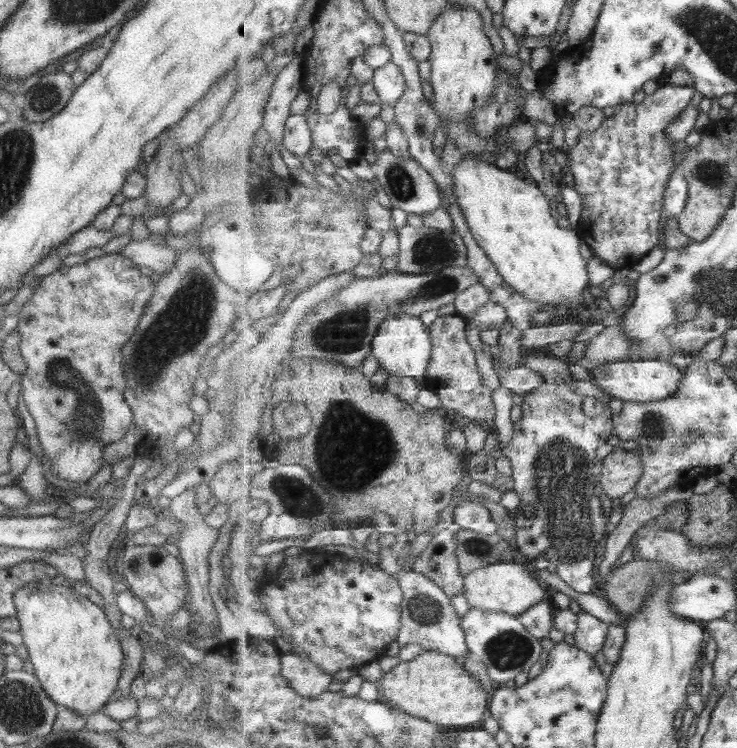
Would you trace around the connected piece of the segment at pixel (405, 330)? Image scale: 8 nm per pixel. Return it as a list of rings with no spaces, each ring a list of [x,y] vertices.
[[[403,314],[387,318],[383,322],[373,340],[371,354],[377,358],[379,366],[387,370],[389,375],[416,377],[425,376],[433,352],[434,344],[429,328],[425,327],[419,317]]]

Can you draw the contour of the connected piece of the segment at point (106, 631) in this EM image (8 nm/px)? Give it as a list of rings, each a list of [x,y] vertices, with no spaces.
[[[45,579],[26,582],[15,590],[12,601],[33,674],[47,696],[80,715],[99,711],[112,699],[124,661],[118,636],[103,609],[73,587],[54,586]]]

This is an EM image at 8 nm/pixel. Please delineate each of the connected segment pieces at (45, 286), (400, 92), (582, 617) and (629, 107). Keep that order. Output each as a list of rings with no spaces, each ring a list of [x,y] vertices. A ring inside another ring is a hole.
[[[119,252],[112,254],[103,254],[96,258],[87,259],[83,263],[75,264],[74,266],[61,266],[59,269],[51,274],[47,274],[41,278],[41,282],[35,288],[33,295],[29,300],[21,306],[18,312],[19,321],[17,322],[16,330],[20,336],[19,350],[23,360],[26,364],[26,369],[22,372],[19,383],[20,393],[23,397],[25,407],[34,420],[36,428],[36,436],[43,452],[47,454],[47,457],[51,461],[51,474],[55,474],[60,480],[60,484],[63,486],[71,486],[76,484],[83,485],[87,479],[91,478],[102,463],[102,449],[116,440],[119,440],[125,432],[131,431],[132,428],[132,412],[129,406],[123,399],[123,390],[125,390],[125,383],[123,383],[124,377],[122,376],[123,370],[121,370],[122,356],[120,348],[124,345],[124,342],[129,340],[135,332],[135,328],[143,314],[143,310],[147,305],[147,302],[153,295],[153,280],[147,276],[141,274],[139,268],[130,262],[127,258],[124,258]]]
[[[392,61],[387,66],[377,69],[372,81],[377,87],[381,102],[393,107],[397,106],[399,99],[404,96],[407,90],[403,69]]]
[[[581,610],[578,615],[578,629],[574,634],[575,645],[581,650],[586,650],[589,654],[597,654],[599,650],[604,650],[609,629],[610,625]]]
[[[668,83],[647,95],[641,104],[627,102],[605,119],[596,131],[580,134],[579,141],[567,149],[569,169],[574,176],[577,192],[583,197],[584,207],[578,233],[593,253],[615,270],[631,269],[657,246],[661,238],[661,216],[665,213],[664,194],[671,175],[678,168],[679,155],[673,153],[673,143],[666,136],[669,123],[690,104],[696,87]]]

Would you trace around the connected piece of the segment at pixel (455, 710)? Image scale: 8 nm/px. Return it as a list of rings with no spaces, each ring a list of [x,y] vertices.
[[[438,650],[423,651],[417,658],[400,661],[379,685],[387,704],[401,707],[411,716],[445,728],[465,730],[488,715],[490,707],[486,688],[463,665],[462,661]]]

